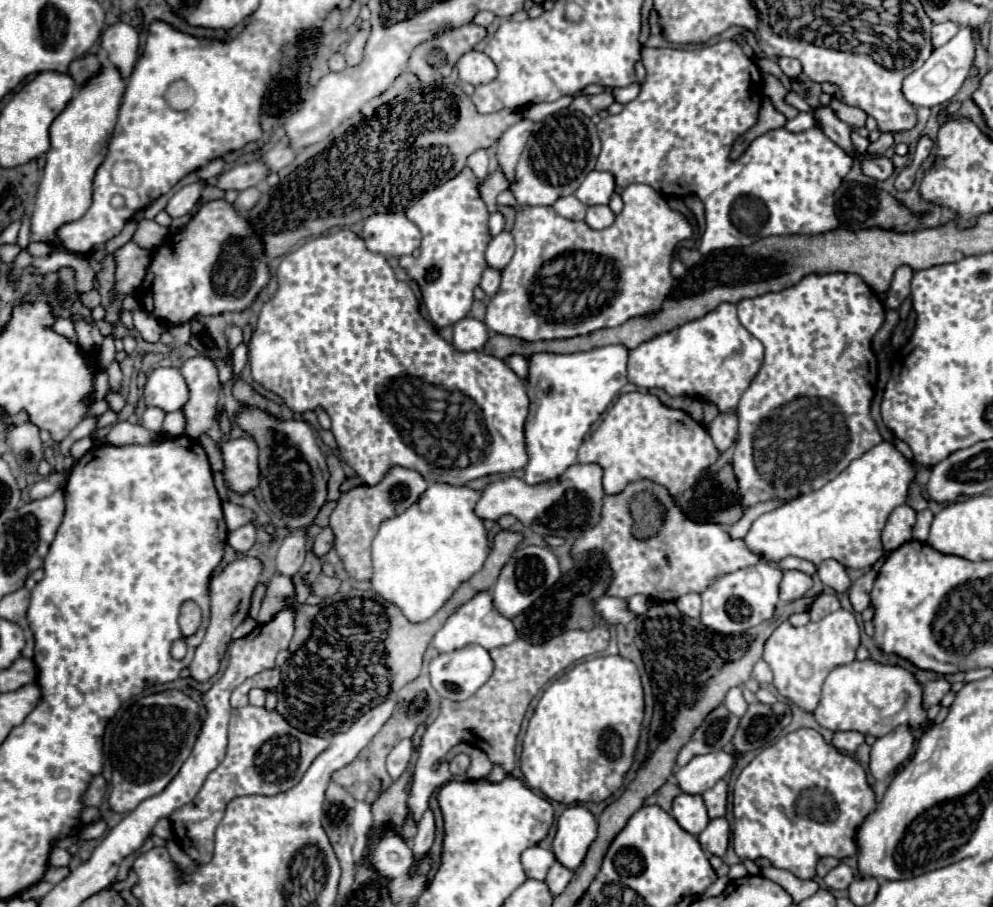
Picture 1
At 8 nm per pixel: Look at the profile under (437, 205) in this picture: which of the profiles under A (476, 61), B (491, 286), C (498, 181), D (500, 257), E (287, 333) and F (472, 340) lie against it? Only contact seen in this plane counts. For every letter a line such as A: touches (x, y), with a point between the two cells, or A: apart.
A: apart
B: touches (481, 274)
C: touches (482, 199)
D: touches (485, 250)
E: touches (430, 321)
F: touches (459, 320)

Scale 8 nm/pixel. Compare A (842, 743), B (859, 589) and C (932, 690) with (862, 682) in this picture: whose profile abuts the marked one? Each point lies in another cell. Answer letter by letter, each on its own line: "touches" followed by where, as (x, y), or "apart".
A: touches (851, 730)
B: apart
C: touches (922, 698)

